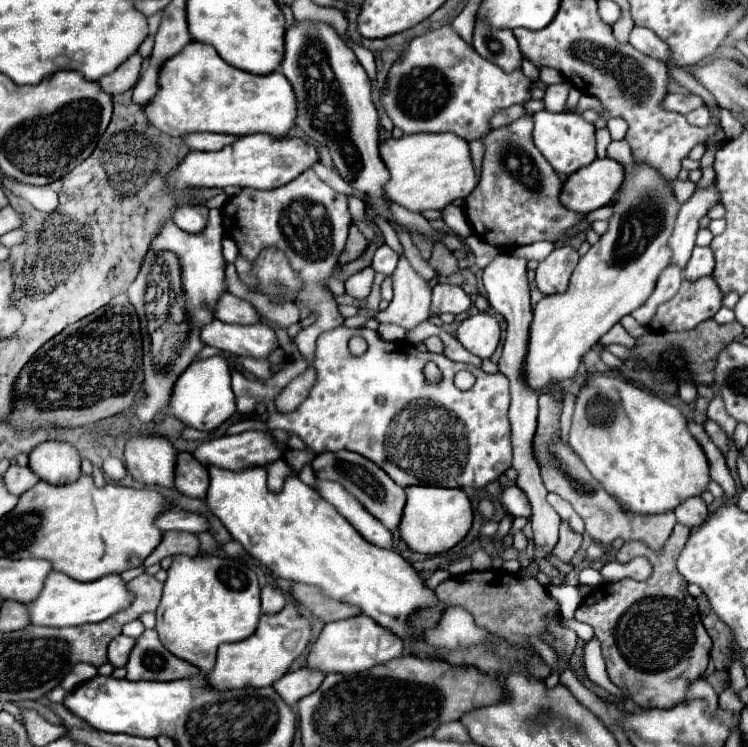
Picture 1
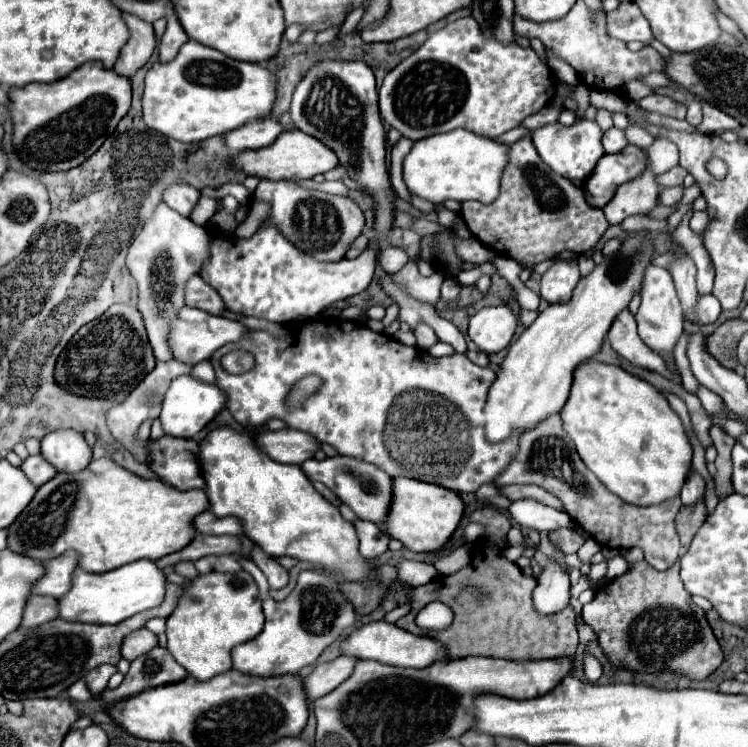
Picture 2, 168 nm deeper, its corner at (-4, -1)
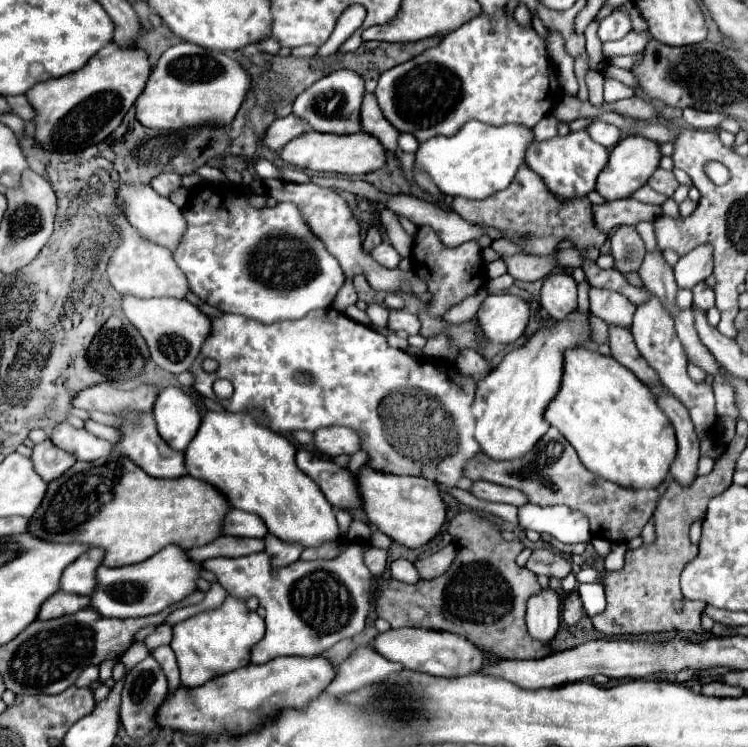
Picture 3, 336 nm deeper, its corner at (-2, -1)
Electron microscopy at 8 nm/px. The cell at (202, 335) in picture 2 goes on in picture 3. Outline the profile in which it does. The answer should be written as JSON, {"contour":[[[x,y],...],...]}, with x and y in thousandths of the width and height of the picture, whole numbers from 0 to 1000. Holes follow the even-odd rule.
{"contour":[[[164,394],[162,412],[170,428],[194,452],[205,485],[229,501],[247,498],[263,479],[263,471],[269,469],[274,450],[279,450],[279,426],[263,410],[253,407],[250,402],[237,402],[226,396],[194,402],[194,399],[183,399],[175,394]]]}

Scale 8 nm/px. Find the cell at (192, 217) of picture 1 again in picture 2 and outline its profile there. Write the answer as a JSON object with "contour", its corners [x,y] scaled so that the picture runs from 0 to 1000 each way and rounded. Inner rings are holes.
{"contour":[[[231,246],[229,252],[223,252],[223,257],[218,260],[218,270],[231,278],[234,284],[239,284],[242,289],[247,292],[255,292],[255,284],[263,273],[263,268],[269,265],[269,260],[255,252],[255,249],[247,249],[247,246]]]}

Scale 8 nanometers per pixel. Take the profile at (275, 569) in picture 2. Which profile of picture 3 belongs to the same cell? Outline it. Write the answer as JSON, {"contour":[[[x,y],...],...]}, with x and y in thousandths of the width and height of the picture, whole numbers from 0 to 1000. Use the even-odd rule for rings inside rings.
{"contour":[[[357,715],[354,718],[354,739],[362,747],[365,760],[376,760],[376,758],[386,758],[389,752],[400,750],[402,739],[408,736],[408,731],[394,728],[394,726],[378,726],[376,720]]]}

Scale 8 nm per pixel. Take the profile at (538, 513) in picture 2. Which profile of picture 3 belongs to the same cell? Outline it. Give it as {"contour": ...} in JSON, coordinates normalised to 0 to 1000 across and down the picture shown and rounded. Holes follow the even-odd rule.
{"contour":[[[702,675],[694,680],[694,699],[702,710],[718,710],[723,715],[731,712],[755,728],[790,726],[787,696],[782,688],[761,677]]]}

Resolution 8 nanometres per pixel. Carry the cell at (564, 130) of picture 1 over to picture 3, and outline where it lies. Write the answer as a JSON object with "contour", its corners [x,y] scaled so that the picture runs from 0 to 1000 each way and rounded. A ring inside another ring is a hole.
{"contour":[[[774,174],[753,185],[742,182],[737,187],[713,193],[713,198],[707,198],[707,209],[702,212],[702,220],[715,233],[723,236],[731,254],[739,257],[745,265],[766,268],[766,265],[779,265],[790,254],[795,254],[795,241],[801,230],[809,225],[811,209],[814,209],[814,201],[809,195],[793,190],[782,174]]]}

